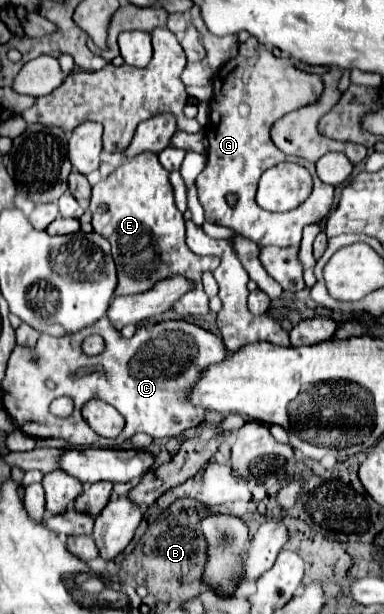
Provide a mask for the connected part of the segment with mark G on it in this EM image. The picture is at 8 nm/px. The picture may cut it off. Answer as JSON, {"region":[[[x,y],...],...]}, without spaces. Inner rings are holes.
{"region":[[[254,37],[240,45],[236,59],[228,61],[228,65],[216,73],[216,89],[210,101],[210,121],[206,127],[208,165],[196,177],[198,199],[206,209],[206,221],[234,229],[236,233],[252,239],[258,247],[300,247],[302,229],[306,225],[320,223],[328,215],[334,201],[334,187],[316,177],[314,163],[294,155],[284,155],[278,147],[274,147],[270,127],[282,115],[316,101],[320,93],[322,81],[318,75],[304,73],[290,61],[274,57],[274,53],[260,45]],[[280,161],[296,161],[306,167],[314,177],[314,189],[300,207],[288,213],[270,213],[260,209],[254,197],[262,173]],[[228,193],[238,195],[238,203],[234,207],[226,203]]]}

